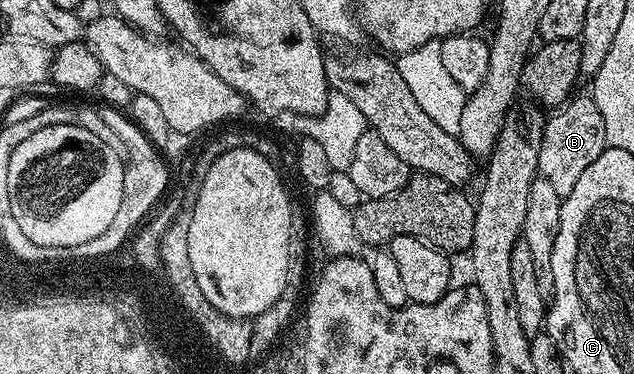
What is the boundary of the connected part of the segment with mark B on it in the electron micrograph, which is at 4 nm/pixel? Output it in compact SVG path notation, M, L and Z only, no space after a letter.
M571 96L565 105L546 118L544 139L540 143L539 174L552 183L556 195L564 198L570 194L572 187L576 187L585 169L607 148L604 119L600 119L600 107L596 107L593 96Z

